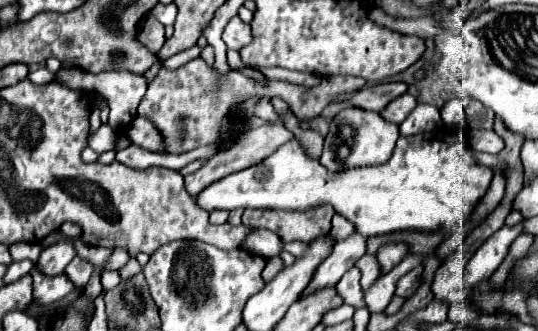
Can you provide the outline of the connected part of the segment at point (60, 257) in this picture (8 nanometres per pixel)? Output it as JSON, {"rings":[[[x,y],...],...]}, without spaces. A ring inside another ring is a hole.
{"rings":[[[60,241],[60,243],[54,243],[54,245],[50,245],[42,251],[40,259],[36,261],[36,267],[38,267],[40,273],[54,277],[54,275],[60,275],[64,271],[64,267],[74,257],[76,257],[74,243],[72,241]]]}

